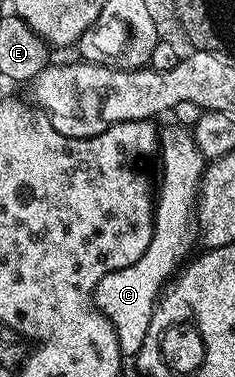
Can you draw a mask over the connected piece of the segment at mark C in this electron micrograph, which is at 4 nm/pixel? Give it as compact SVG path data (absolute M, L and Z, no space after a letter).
M163 126L160 131L162 184L159 182L156 187L152 241L148 249L144 249L144 257L140 257L140 261L108 273L94 290L94 306L116 329L118 344L126 357L136 357L140 353L140 345L144 345L144 337L148 337L148 321L152 321L152 313L168 280L191 254L190 246L196 243L198 189L208 160L196 149L194 136L187 128L169 126Z

